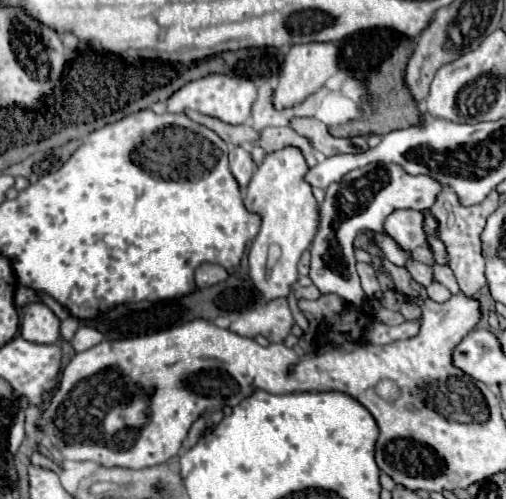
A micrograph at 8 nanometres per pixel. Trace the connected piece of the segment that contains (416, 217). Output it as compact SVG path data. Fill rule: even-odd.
M394 211L386 217L384 229L388 235L406 251L414 251L416 247L430 247L428 235L424 227L424 213L420 211Z

